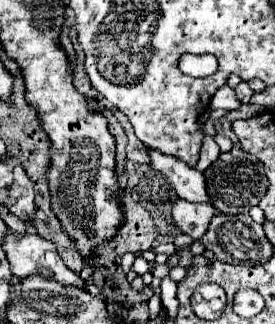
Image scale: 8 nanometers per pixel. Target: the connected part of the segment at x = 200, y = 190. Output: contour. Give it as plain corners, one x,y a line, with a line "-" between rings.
150,150
150,164
154,170
162,172
172,184
176,194
188,202
212,202
206,192
206,178
196,168
188,166
186,162
178,162
172,156
162,156
160,152

